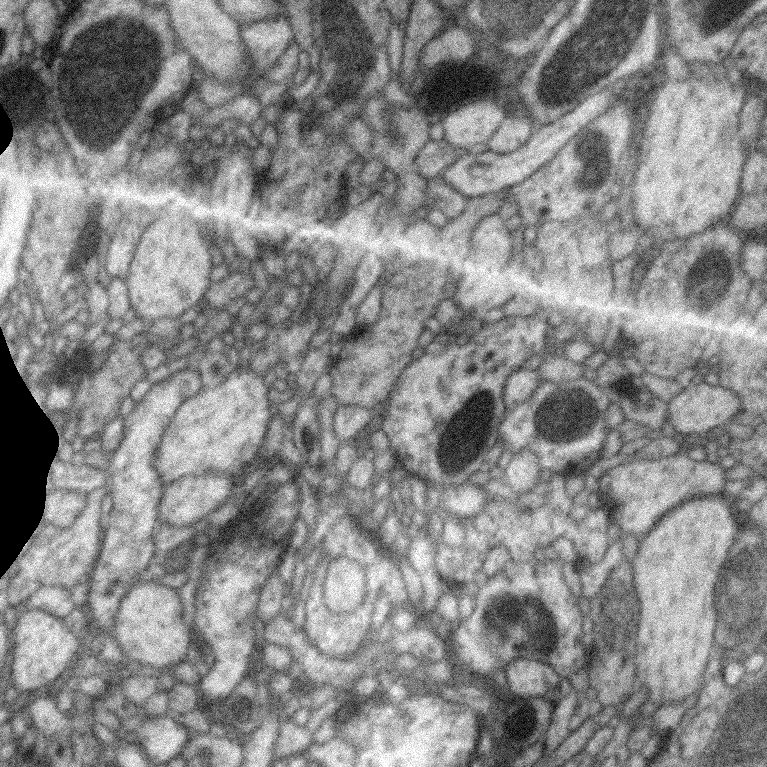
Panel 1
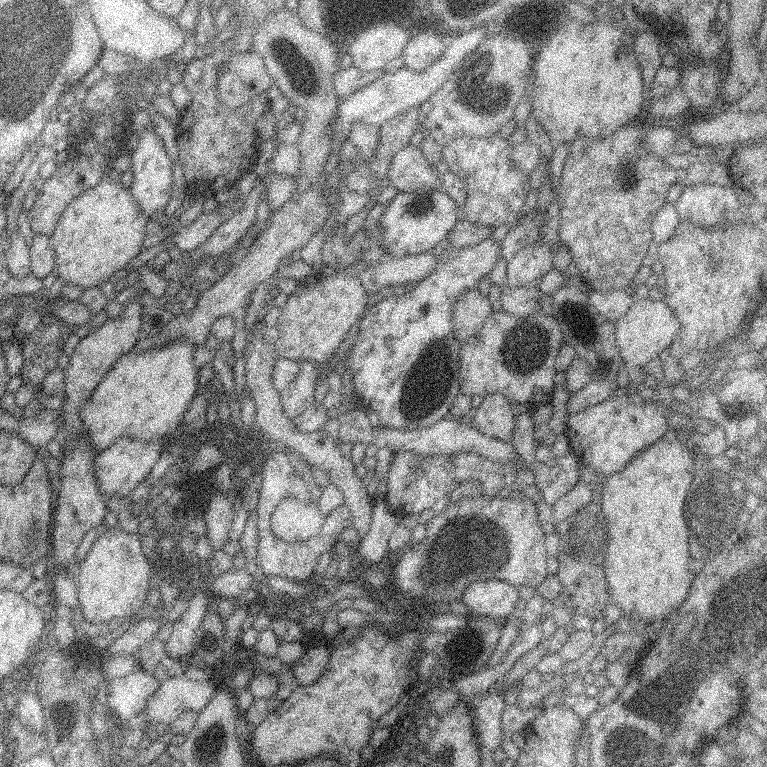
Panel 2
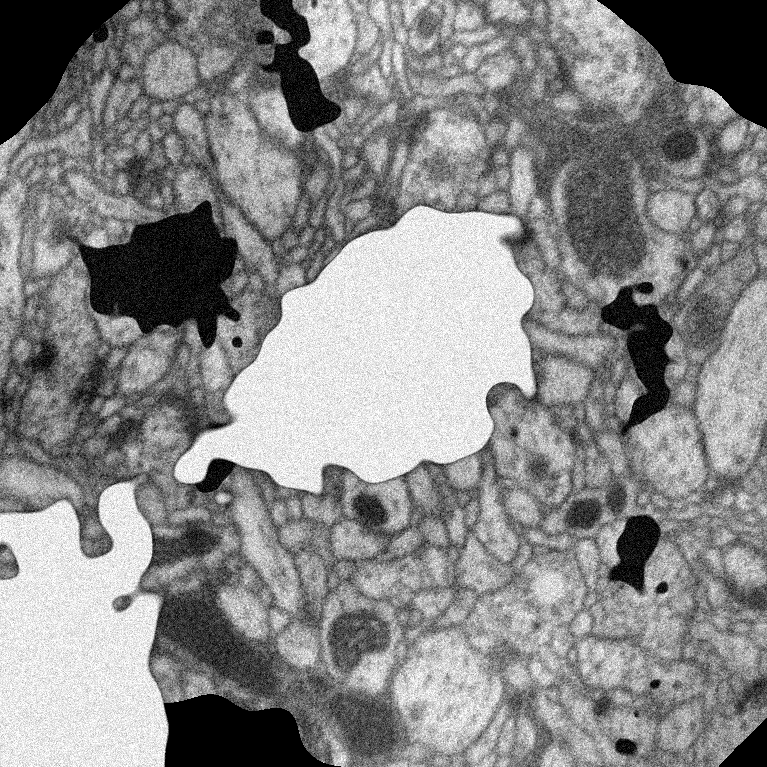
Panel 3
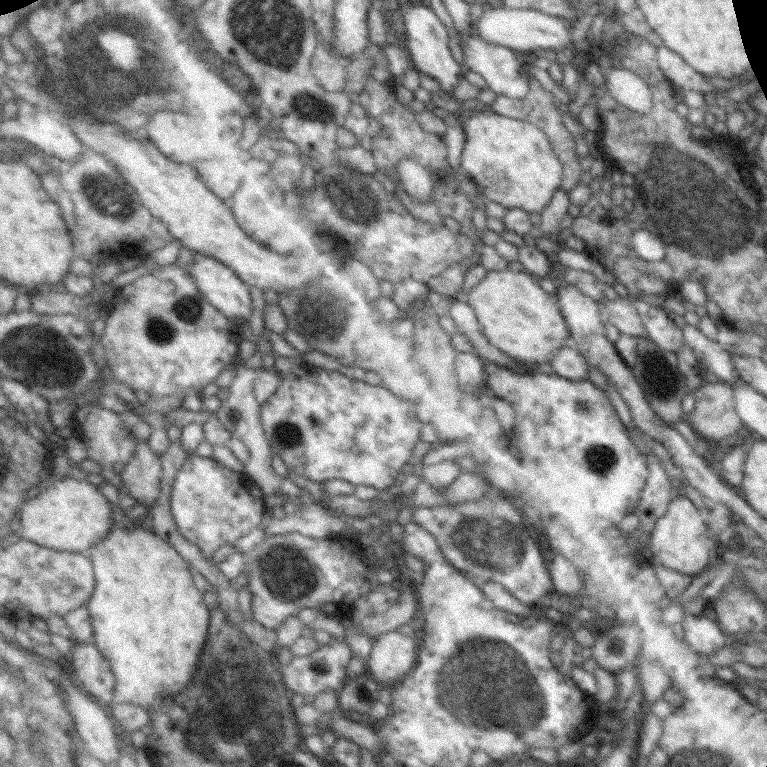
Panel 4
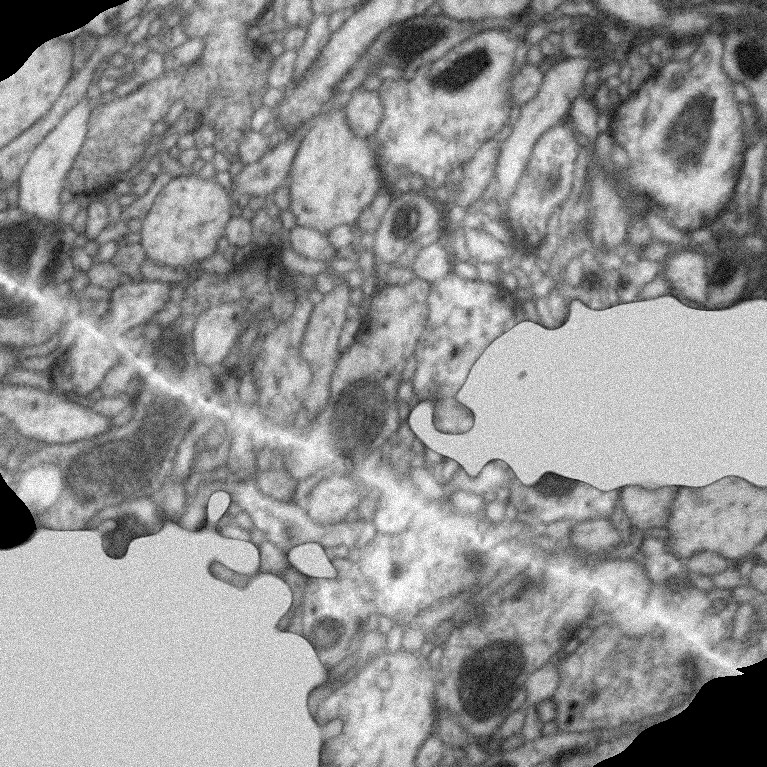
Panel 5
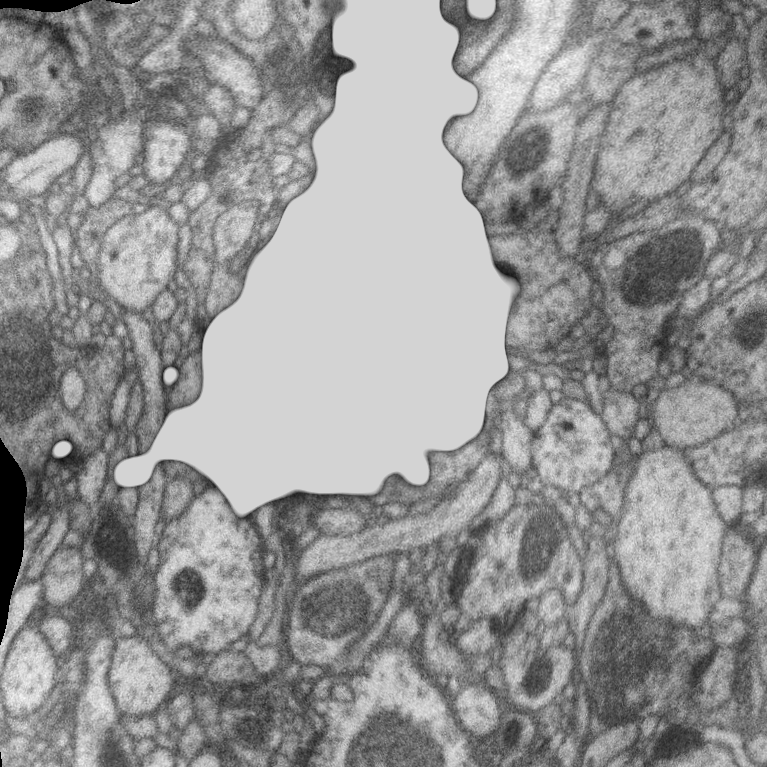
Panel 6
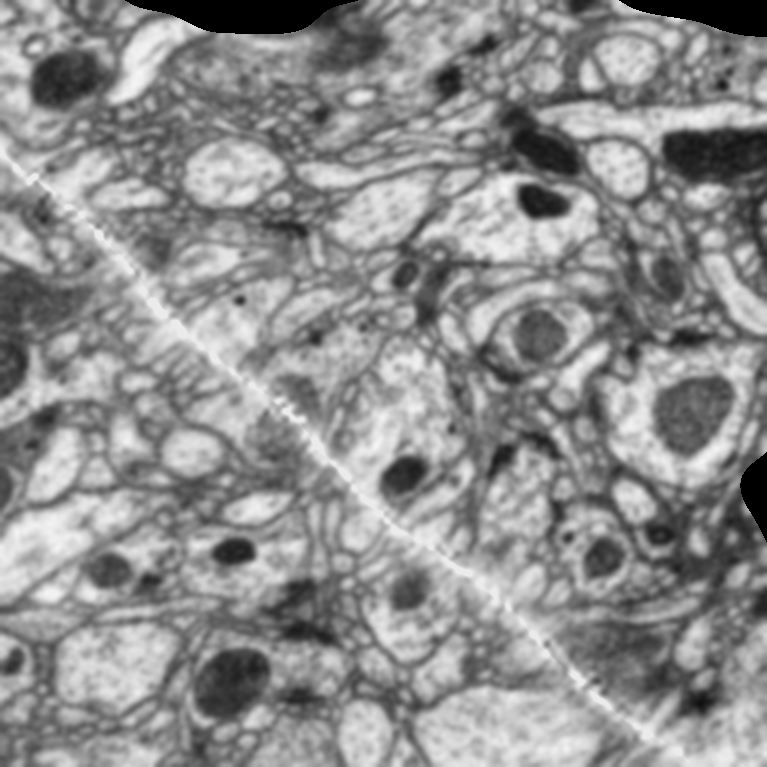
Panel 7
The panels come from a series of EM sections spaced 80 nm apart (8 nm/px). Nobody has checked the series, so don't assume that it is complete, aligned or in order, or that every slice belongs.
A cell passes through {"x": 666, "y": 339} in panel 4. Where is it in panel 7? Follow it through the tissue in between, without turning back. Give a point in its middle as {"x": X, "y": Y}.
{"x": 459, "y": 99}

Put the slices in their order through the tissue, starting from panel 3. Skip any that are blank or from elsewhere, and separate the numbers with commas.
3, 2, 1, 5, 7, 6, 4

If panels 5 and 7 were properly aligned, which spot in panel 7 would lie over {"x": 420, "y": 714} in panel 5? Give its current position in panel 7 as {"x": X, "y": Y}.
{"x": 161, "y": 673}

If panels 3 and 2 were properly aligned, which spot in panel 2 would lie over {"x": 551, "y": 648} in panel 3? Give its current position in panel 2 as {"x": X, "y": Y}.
{"x": 647, "y": 191}

